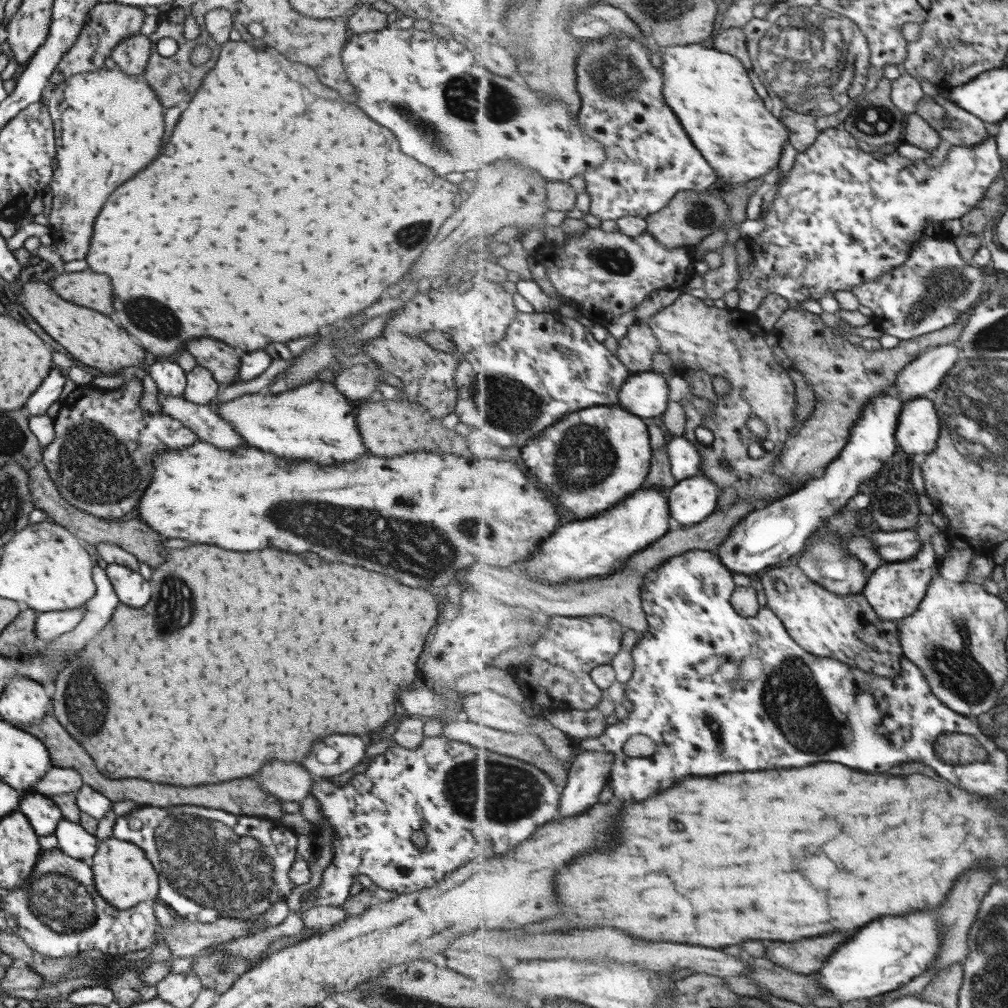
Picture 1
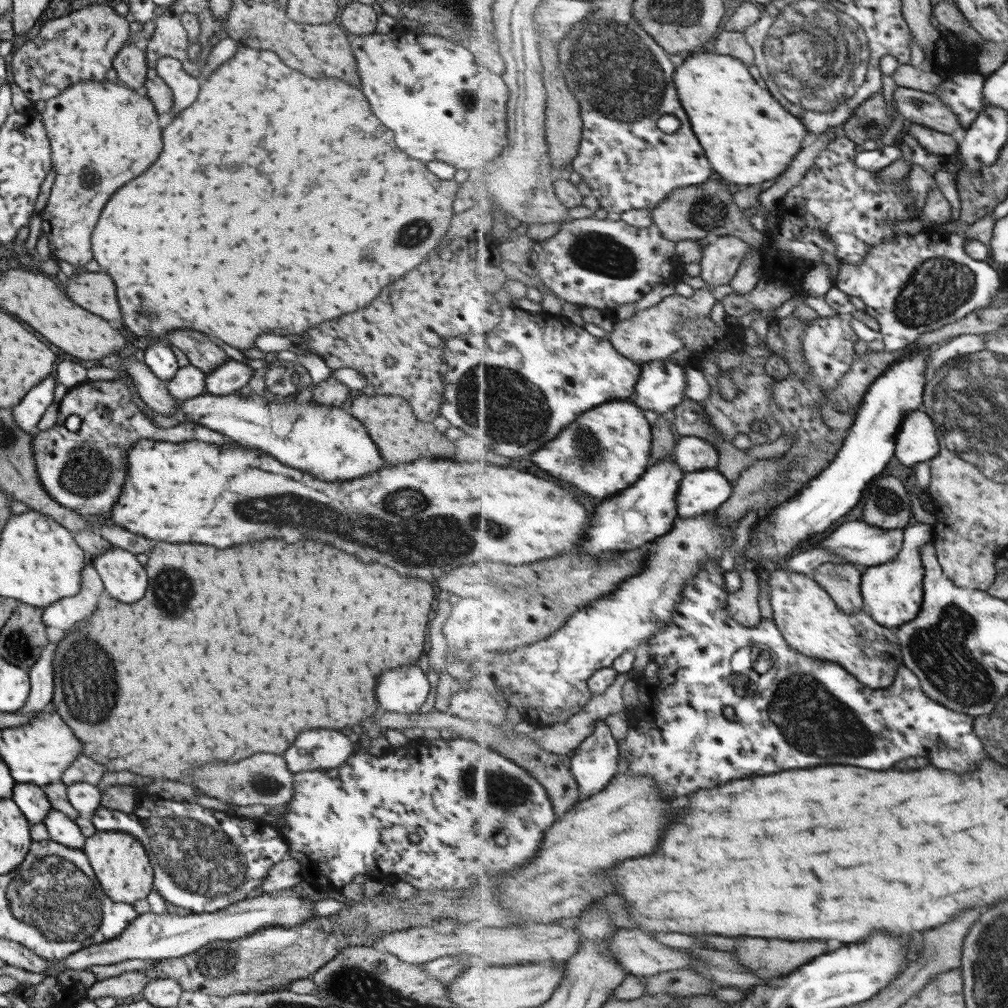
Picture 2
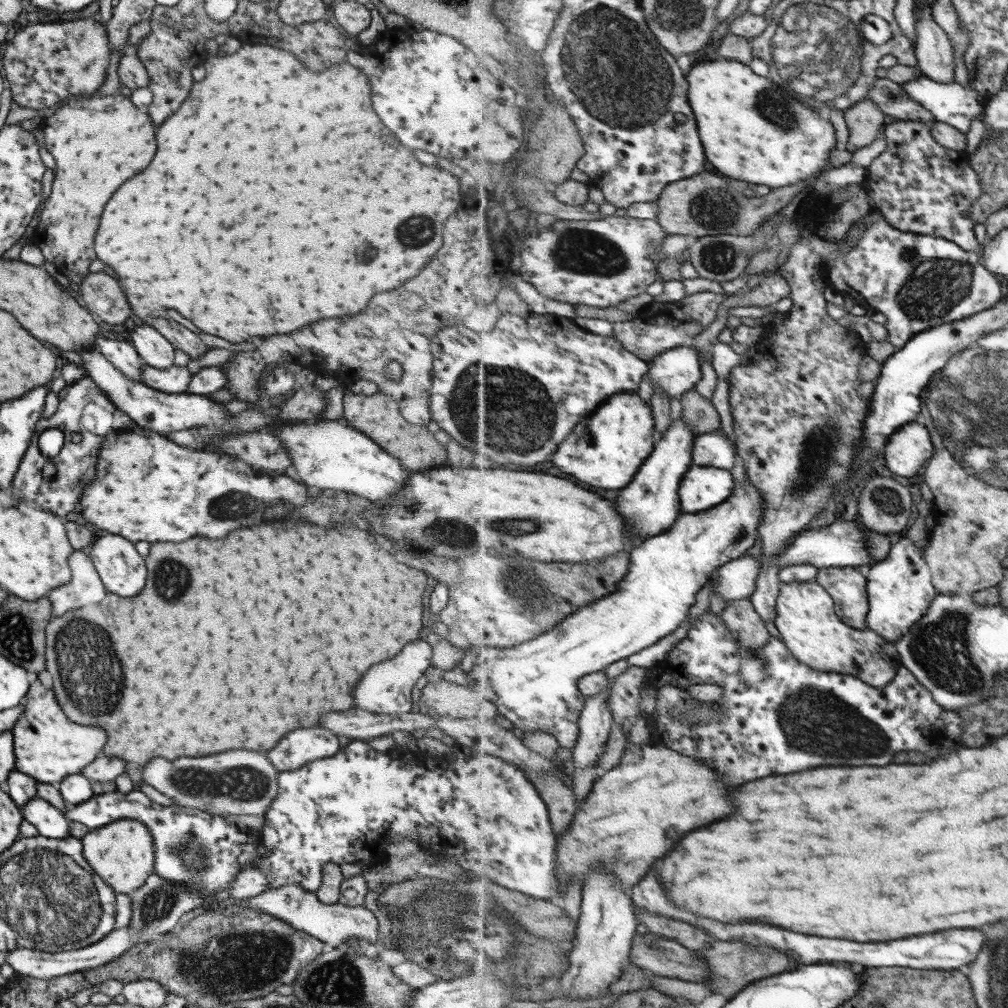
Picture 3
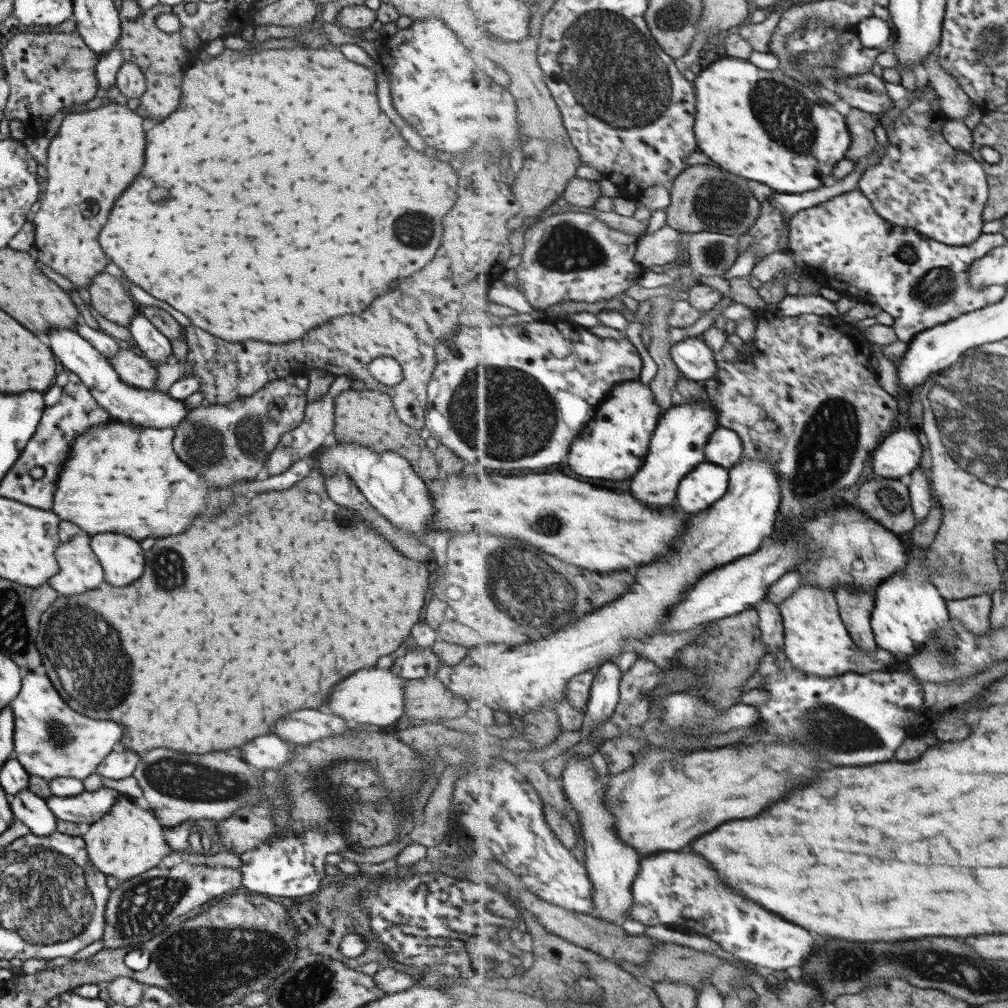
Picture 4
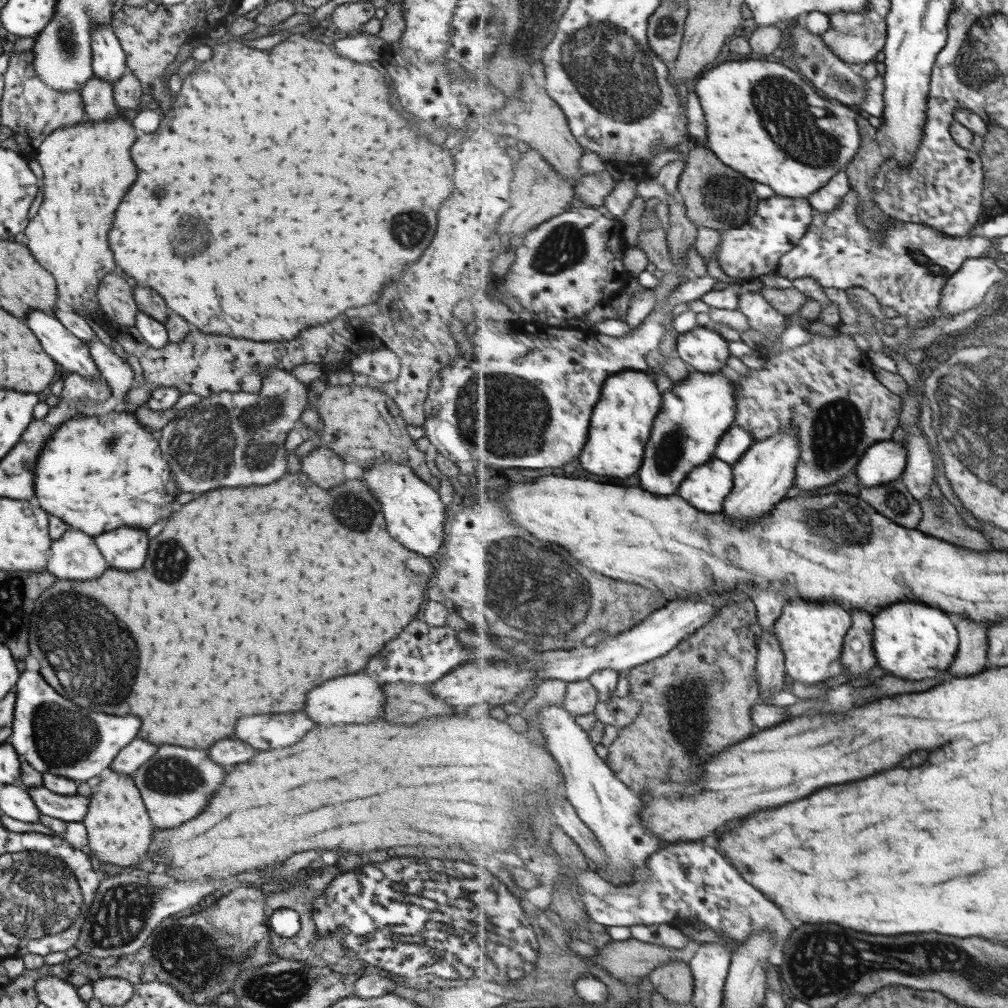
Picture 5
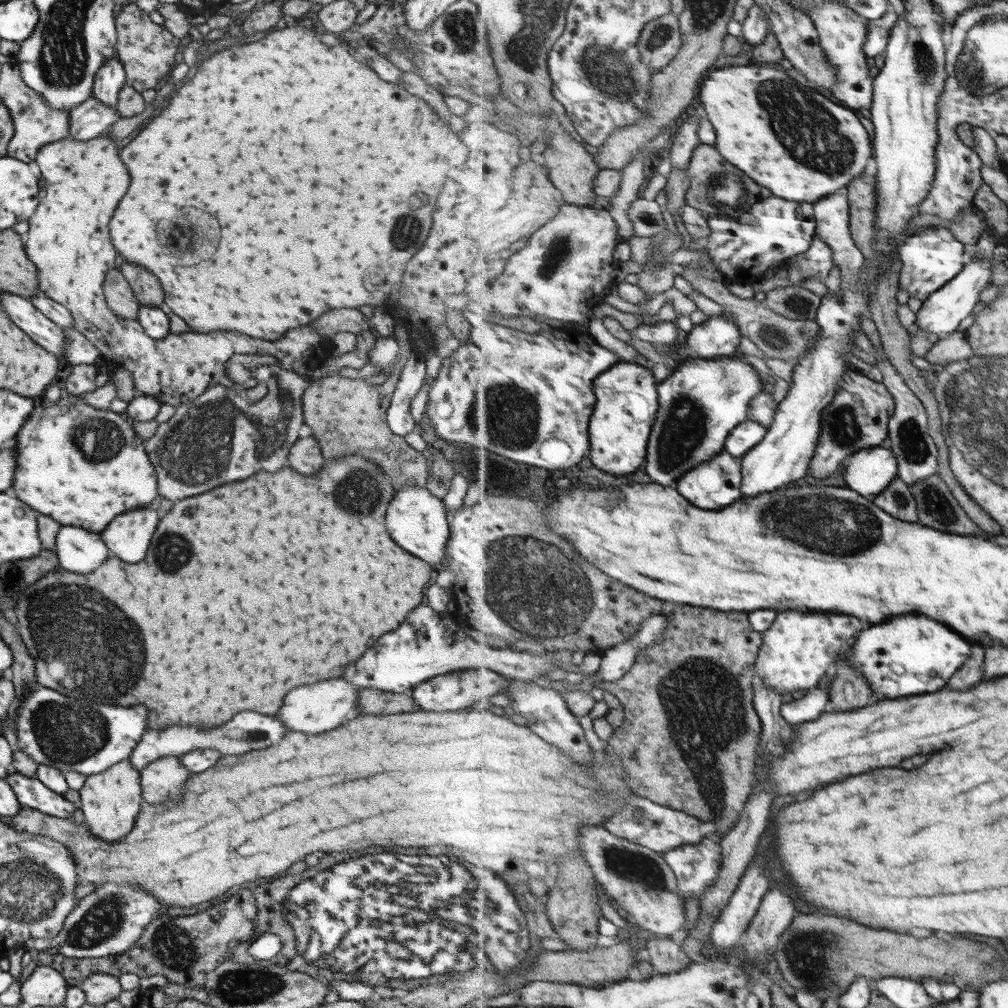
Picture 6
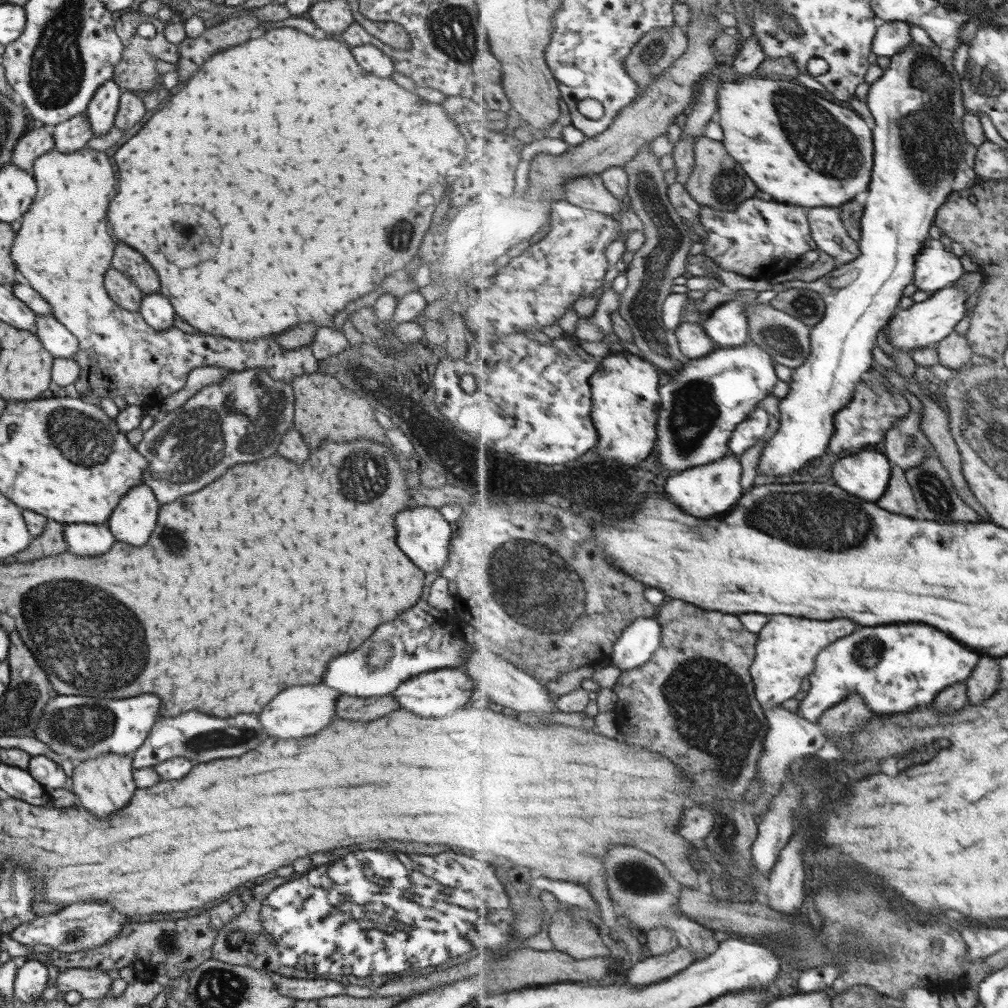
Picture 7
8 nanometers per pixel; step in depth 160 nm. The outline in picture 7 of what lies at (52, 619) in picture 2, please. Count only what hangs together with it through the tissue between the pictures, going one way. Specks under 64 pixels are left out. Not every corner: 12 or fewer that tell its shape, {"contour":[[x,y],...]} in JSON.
{"contour":[[106,524],[63,532],[72,554],[106,554],[116,542]]}

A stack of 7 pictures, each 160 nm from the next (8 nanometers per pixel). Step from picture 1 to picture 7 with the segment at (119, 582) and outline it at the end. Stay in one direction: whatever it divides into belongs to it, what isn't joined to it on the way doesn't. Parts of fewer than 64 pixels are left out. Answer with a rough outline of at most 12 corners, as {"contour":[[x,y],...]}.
{"contour":[[140,483],[108,520],[116,540],[142,546],[156,528],[153,490]]}

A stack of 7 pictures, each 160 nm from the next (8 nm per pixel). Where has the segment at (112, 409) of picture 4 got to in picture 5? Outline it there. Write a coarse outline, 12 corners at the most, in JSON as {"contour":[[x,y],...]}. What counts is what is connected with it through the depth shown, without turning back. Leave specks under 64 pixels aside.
{"contour":[[44,311],[26,324],[65,372],[95,379],[99,368],[81,338]]}

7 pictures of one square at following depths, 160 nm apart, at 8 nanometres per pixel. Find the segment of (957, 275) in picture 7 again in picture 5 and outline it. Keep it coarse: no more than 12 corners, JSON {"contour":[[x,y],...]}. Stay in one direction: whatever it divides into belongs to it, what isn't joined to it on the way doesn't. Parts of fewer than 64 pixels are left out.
{"contour":[[852,190],[815,208],[777,273],[864,287],[908,326],[952,316],[941,300],[995,239],[886,223]]}

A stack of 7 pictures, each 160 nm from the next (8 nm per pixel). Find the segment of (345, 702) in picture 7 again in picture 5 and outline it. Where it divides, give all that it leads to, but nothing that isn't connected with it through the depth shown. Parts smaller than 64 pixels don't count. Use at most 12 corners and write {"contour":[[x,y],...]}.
{"contour":[[382,685],[384,718],[410,724],[456,712],[426,685]]}

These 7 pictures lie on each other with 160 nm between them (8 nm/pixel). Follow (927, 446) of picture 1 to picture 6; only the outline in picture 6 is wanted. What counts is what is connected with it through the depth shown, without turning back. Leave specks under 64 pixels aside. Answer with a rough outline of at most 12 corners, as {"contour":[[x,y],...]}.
{"contour":[[880,446],[854,453],[850,488],[872,498],[901,472],[897,454]]}

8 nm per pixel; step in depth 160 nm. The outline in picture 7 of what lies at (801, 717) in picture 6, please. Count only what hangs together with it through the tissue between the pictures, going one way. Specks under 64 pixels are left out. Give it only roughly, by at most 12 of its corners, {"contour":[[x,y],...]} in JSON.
{"contour":[[926,624],[825,648],[798,713],[853,692],[875,716],[930,707],[980,654]]}

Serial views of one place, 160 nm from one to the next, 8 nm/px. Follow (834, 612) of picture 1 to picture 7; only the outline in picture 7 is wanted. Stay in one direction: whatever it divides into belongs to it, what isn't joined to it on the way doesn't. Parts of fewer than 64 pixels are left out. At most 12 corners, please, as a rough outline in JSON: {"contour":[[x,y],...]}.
{"contour":[[773,615],[752,668],[765,710],[802,697],[854,620]]}

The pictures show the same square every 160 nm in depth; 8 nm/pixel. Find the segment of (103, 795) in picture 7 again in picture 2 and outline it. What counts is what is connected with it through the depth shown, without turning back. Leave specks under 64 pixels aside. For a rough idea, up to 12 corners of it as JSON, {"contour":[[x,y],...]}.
{"contour":[[97,831],[83,851],[114,901],[152,890],[146,849],[126,832]]}

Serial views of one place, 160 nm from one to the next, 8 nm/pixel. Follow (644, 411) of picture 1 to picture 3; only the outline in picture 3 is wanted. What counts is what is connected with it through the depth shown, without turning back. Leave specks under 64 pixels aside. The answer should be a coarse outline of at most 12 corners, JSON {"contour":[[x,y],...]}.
{"contour":[[690,344],[651,362],[656,390],[682,400],[704,378]]}

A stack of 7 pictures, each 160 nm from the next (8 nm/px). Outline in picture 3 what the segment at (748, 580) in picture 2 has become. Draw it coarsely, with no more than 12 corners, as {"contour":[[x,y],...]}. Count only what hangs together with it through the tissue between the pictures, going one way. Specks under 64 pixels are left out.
{"contour":[[751,599],[732,603],[722,617],[750,652],[772,641]]}

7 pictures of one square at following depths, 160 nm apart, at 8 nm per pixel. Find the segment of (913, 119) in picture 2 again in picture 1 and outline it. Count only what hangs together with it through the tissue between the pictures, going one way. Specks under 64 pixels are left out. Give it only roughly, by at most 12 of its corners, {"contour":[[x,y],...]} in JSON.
{"contour":[[941,94],[917,114],[954,147],[974,148],[991,135],[982,118]]}

